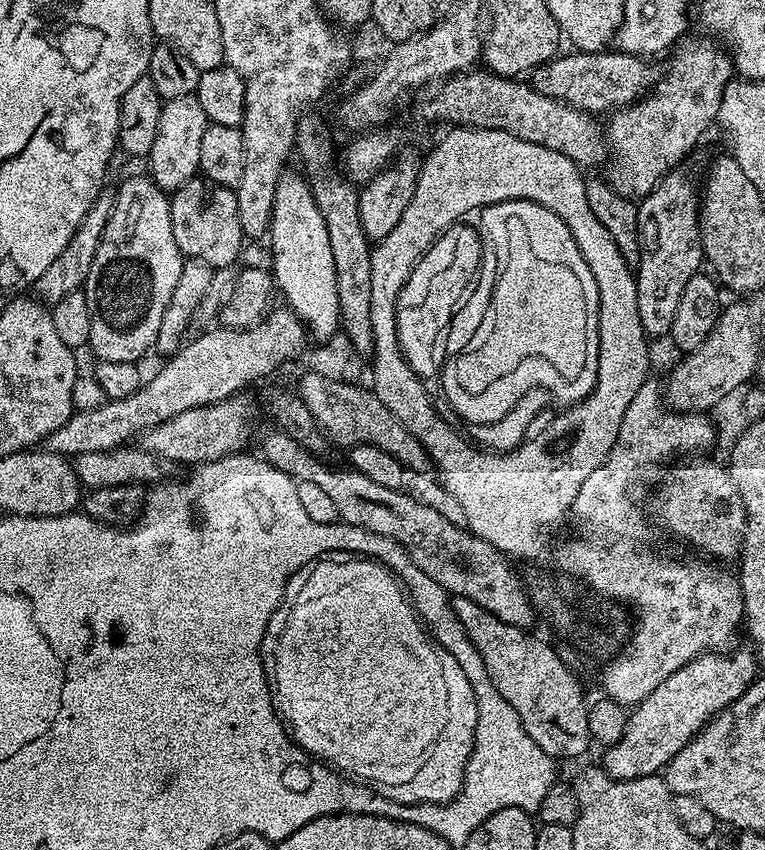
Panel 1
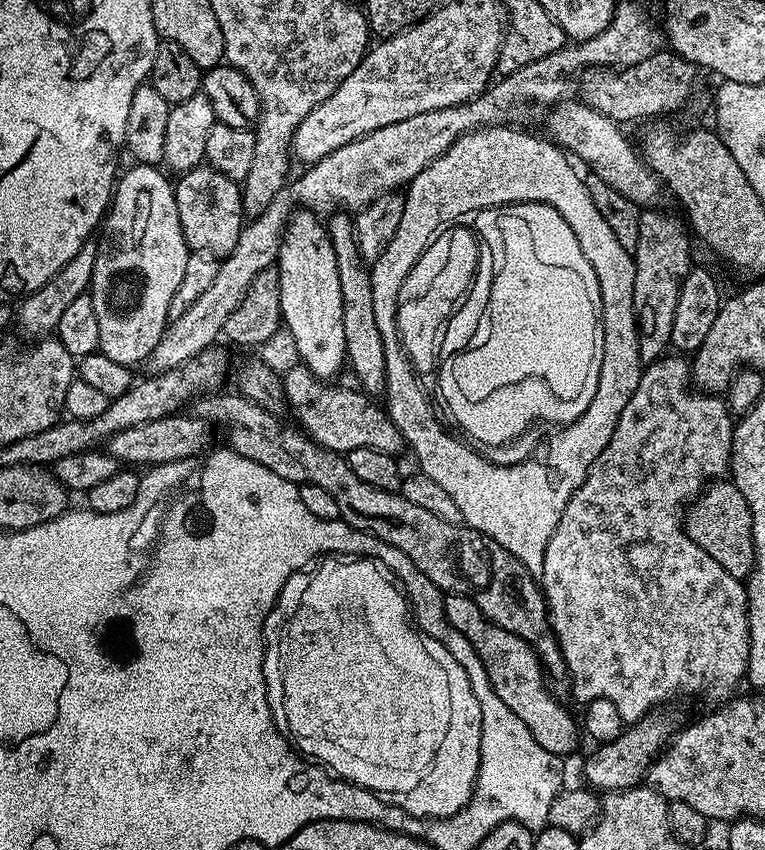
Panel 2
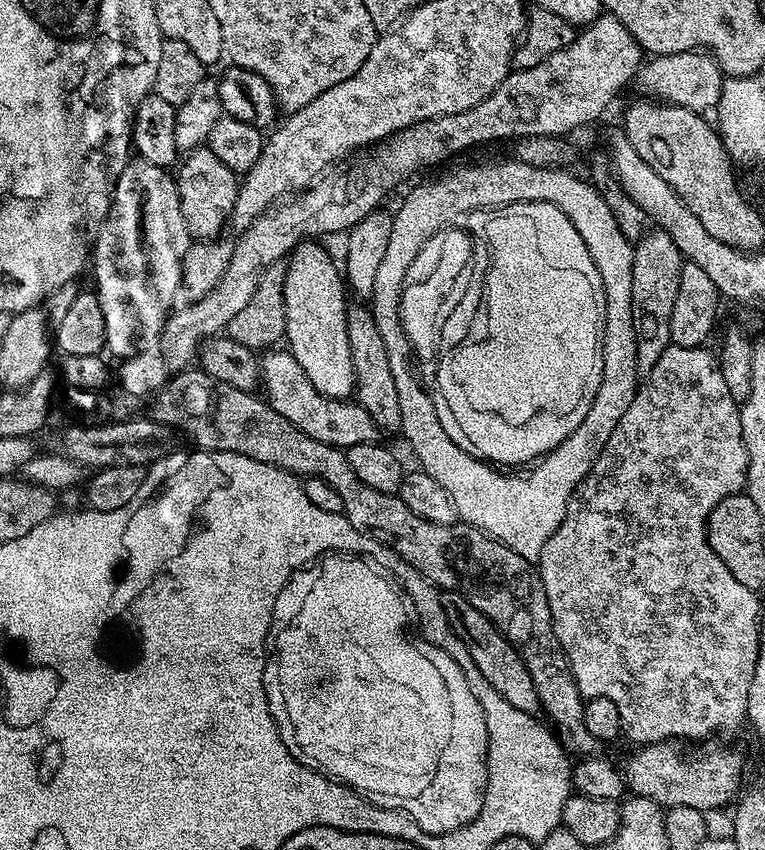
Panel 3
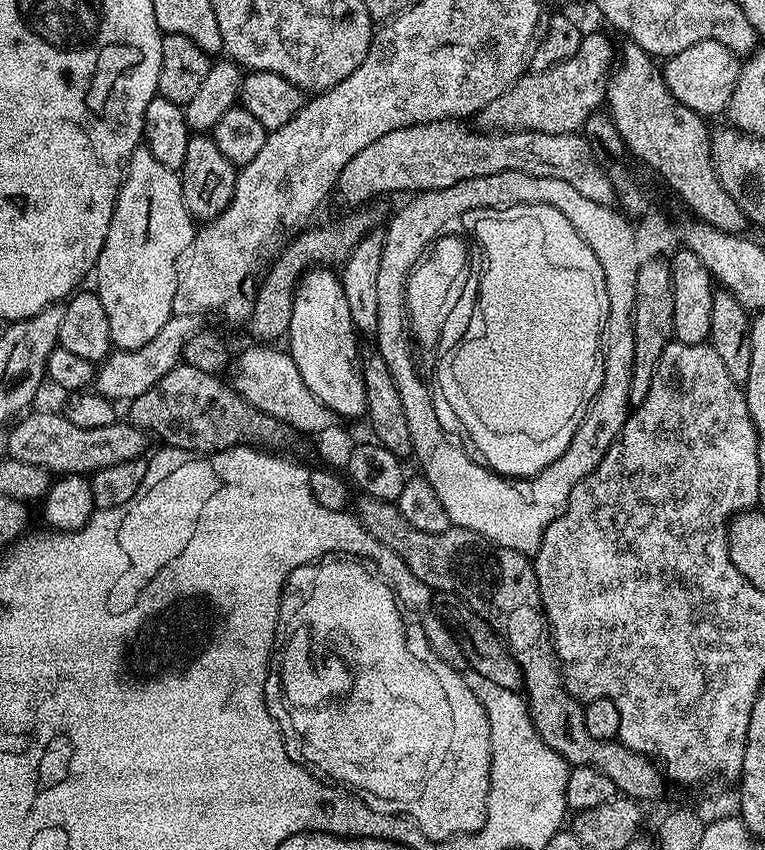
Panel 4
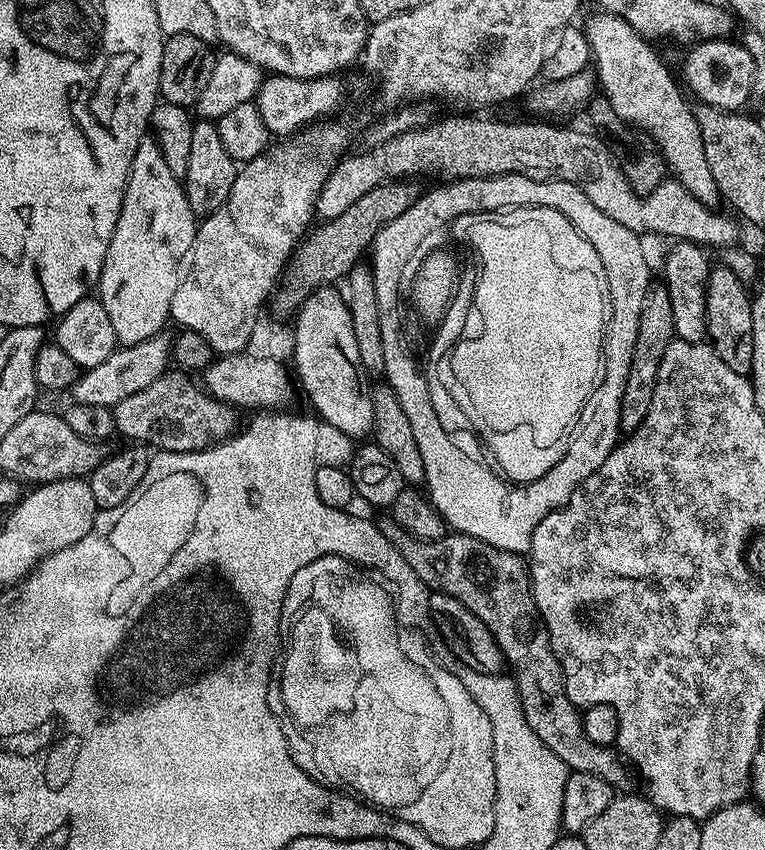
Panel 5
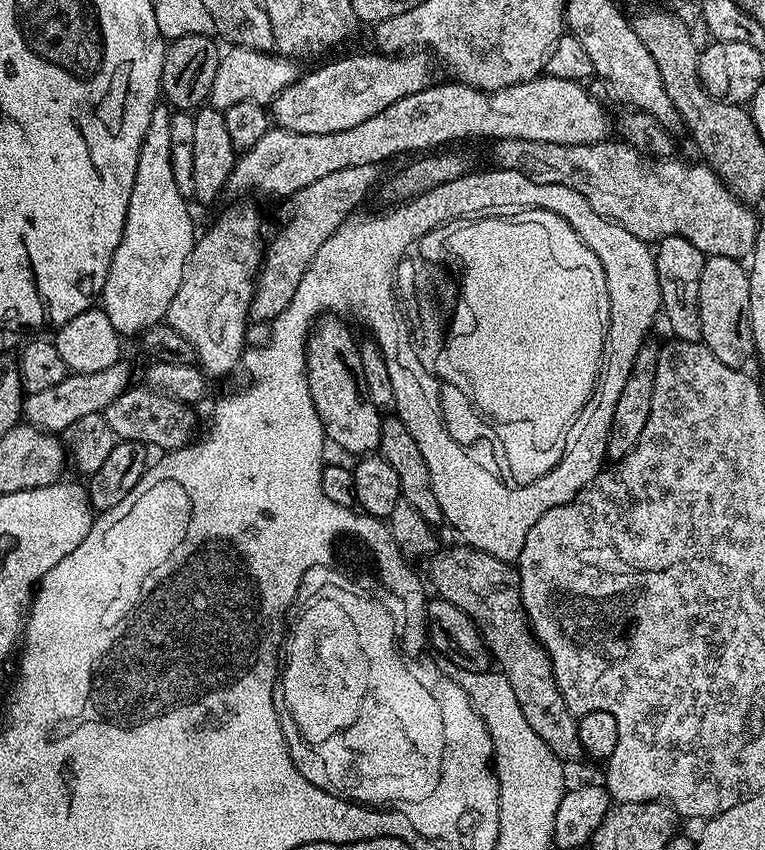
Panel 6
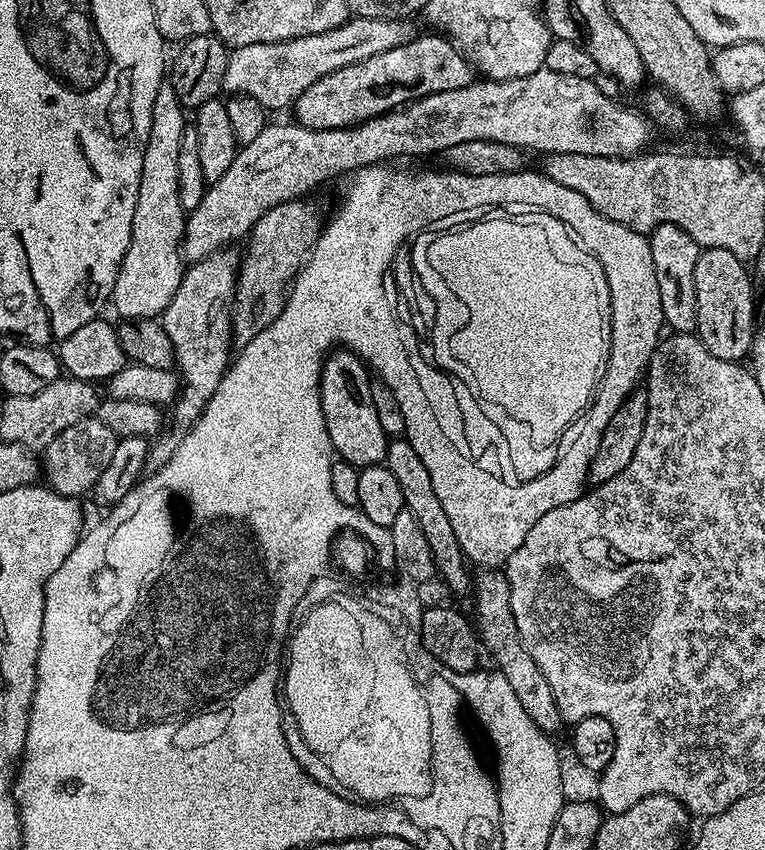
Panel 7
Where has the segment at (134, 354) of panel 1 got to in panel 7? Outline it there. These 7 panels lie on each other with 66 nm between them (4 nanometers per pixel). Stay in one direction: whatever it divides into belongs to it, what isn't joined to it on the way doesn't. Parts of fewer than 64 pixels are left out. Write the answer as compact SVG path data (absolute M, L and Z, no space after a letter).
M171 82L161 83L158 94L154 94L150 138L142 158L142 182L138 186L138 206L134 206L130 246L126 258L122 258L110 301L124 320L163 317L186 271L182 259L186 213L178 198L178 145L186 127L184 115L185 109L178 94L174 94L174 86Z

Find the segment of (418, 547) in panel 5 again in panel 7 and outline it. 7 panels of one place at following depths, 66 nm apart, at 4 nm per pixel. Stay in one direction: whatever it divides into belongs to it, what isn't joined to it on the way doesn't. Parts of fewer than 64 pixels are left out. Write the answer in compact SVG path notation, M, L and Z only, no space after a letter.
M480 570L475 573L474 587L471 589L472 604L476 607L474 627L483 651L492 655L498 671L510 682L514 694L518 694L518 702L522 702L522 710L530 714L530 722L541 728L543 732L556 734L562 727L560 711L554 702L554 694L550 690L550 682L546 682L546 674L530 658L522 638L518 634L518 626L514 622L514 614L510 610L510 586L500 570Z

